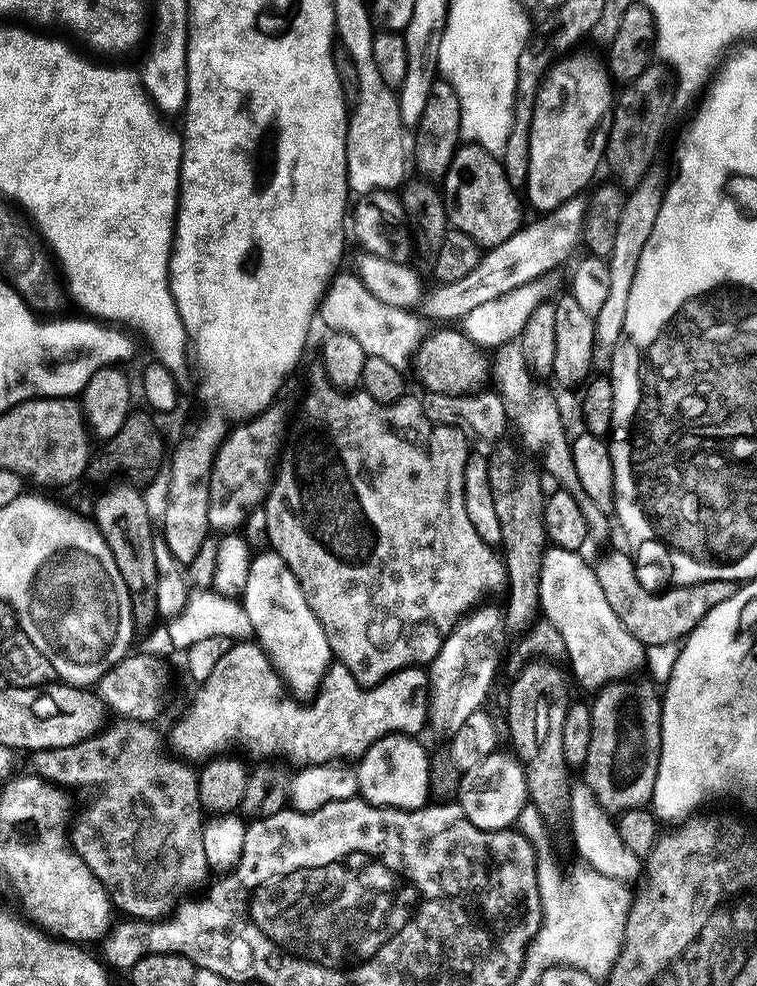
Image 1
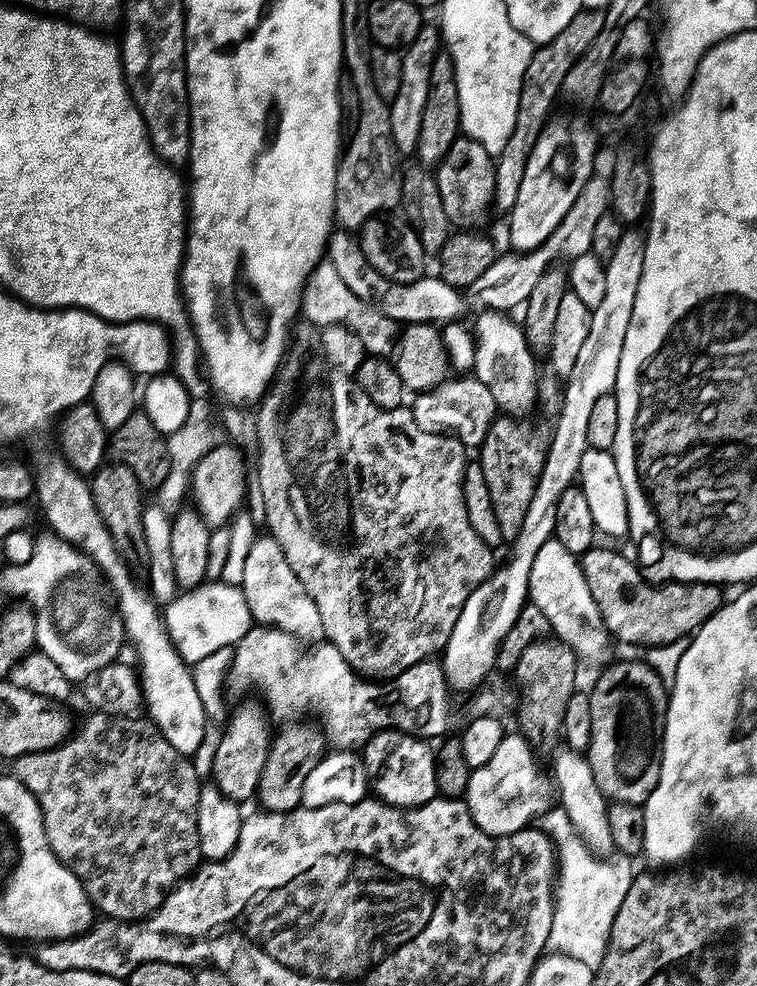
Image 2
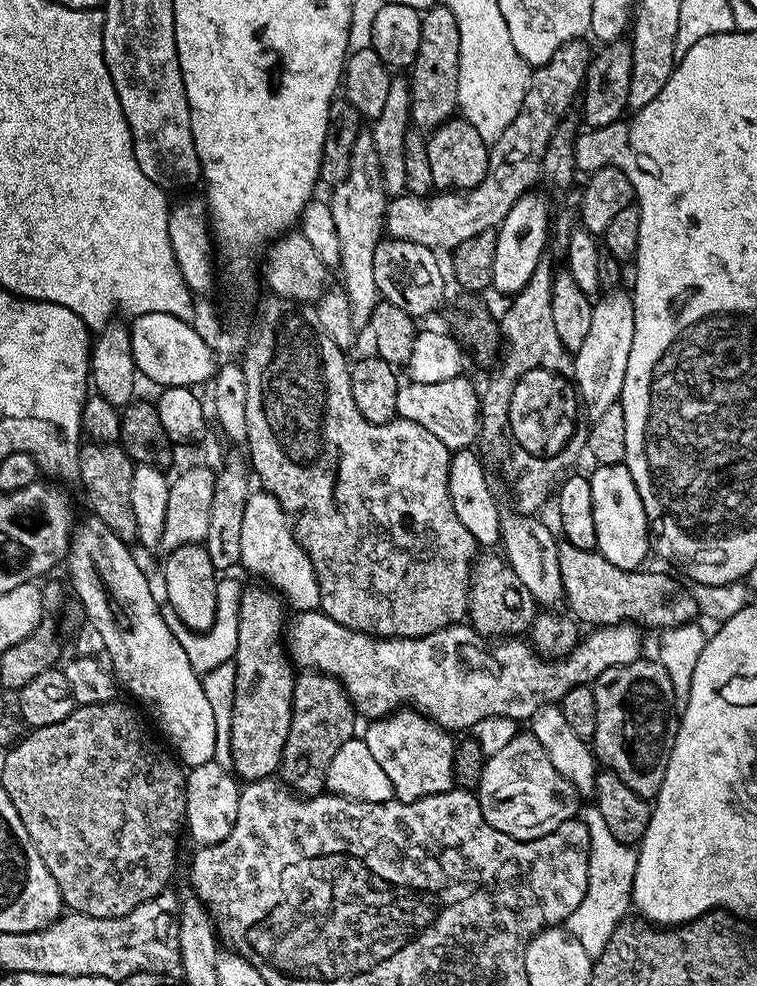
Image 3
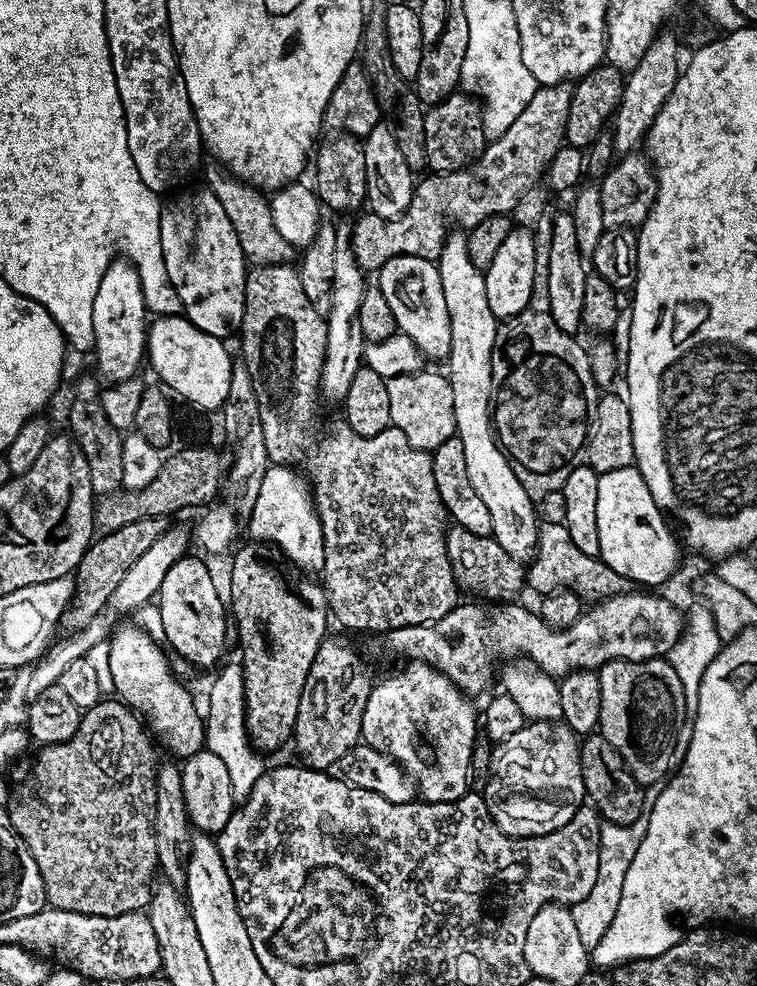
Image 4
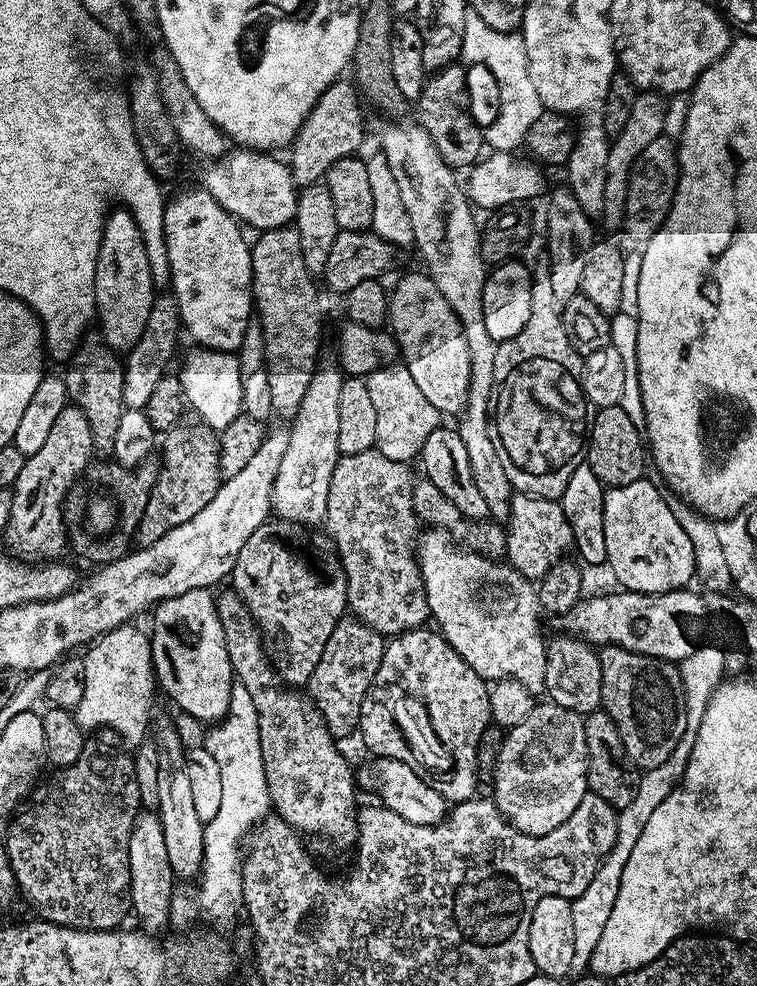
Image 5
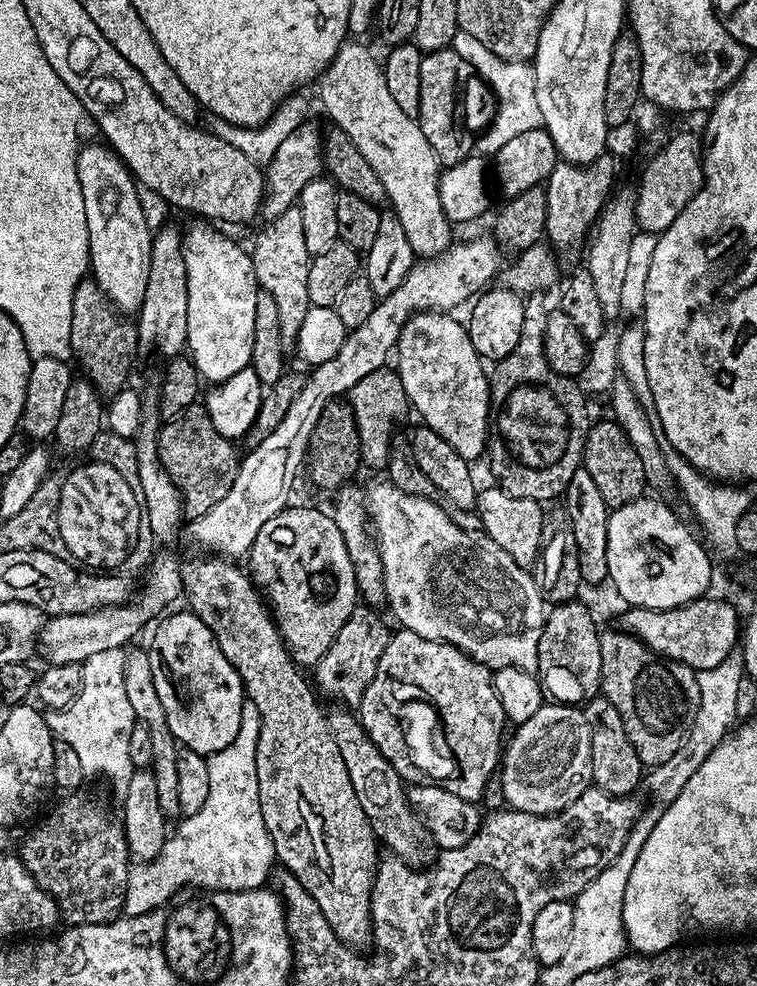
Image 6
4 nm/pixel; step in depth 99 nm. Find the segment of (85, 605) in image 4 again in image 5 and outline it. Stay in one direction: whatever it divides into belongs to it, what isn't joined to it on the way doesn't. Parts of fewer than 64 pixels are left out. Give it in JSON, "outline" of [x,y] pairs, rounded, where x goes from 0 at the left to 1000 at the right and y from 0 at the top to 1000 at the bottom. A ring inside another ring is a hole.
{"outline":[[[248,416],[239,422],[238,427],[225,432],[222,438],[215,439],[211,458],[211,480],[198,491],[193,517],[188,521],[185,539],[182,541],[184,555],[192,556],[209,546],[225,542],[230,533],[240,533],[240,529],[251,529],[277,505],[283,505],[291,496],[293,484],[289,475],[289,439],[287,435]]]}

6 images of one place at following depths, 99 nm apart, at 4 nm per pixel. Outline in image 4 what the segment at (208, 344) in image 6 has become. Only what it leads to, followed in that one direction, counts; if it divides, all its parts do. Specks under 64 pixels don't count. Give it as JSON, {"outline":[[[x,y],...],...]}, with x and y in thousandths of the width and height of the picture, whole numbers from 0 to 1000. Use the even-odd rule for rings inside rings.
{"outline":[[[266,189],[255,195],[242,195],[232,197],[239,199],[229,198],[229,203],[223,207],[221,204],[211,213],[214,262],[219,266],[219,278],[225,278],[225,286],[238,303],[242,319],[248,322],[252,329],[279,341],[301,343],[305,337],[306,340],[316,338],[322,317],[322,291],[329,273],[320,249],[316,248],[314,237],[309,235],[297,210],[288,205],[276,190]]]}

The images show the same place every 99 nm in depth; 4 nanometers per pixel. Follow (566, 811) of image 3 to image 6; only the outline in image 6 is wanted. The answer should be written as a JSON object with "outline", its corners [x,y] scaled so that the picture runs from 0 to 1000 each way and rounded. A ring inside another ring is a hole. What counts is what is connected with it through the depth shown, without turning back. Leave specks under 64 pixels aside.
{"outline":[[[721,712],[700,728],[700,732],[686,735],[670,752],[663,763],[663,778],[658,783],[661,799],[672,820],[707,828],[732,828],[766,808],[782,795],[782,770],[779,769],[779,735],[770,721],[754,714]]]}

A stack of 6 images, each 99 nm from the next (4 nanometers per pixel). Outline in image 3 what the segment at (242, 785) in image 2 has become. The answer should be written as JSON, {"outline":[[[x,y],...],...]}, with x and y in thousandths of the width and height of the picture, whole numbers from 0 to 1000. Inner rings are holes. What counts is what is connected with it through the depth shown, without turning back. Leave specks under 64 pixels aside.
{"outline":[[[324,595],[318,602],[309,666],[312,683],[304,728],[305,782],[322,793],[353,791],[366,782],[367,772],[378,757],[378,744],[383,742],[386,705],[392,687],[384,668],[373,660],[371,654],[370,657],[365,654],[365,644],[369,641],[371,644],[378,633],[376,614],[363,599],[342,595]]]}

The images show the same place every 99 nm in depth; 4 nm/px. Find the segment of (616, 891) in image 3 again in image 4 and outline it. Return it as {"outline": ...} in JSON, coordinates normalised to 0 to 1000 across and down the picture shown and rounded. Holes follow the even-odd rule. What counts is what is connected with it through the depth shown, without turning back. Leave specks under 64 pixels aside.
{"outline":[[[848,827],[831,836],[793,837],[793,865],[790,866],[790,891],[779,907],[769,911],[769,915],[754,918],[758,940],[769,951],[769,955],[781,962],[801,947],[806,935],[811,935],[811,927],[816,927],[816,914],[822,911],[822,895],[827,895],[827,882],[832,882],[832,874],[838,874],[838,866],[843,866],[843,858],[853,846],[855,827]]]}

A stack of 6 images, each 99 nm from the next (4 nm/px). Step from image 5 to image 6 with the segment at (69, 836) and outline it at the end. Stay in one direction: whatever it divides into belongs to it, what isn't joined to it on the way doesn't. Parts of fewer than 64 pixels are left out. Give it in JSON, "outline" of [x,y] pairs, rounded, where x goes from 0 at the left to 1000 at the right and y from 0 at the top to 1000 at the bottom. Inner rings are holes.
{"outline":[[[106,805],[86,806],[90,808],[28,854],[24,867],[45,895],[50,895],[50,899],[69,909],[78,928],[83,932],[86,929],[91,938],[145,937],[164,924],[164,908],[169,898],[172,865],[164,838],[119,808],[100,806]]]}

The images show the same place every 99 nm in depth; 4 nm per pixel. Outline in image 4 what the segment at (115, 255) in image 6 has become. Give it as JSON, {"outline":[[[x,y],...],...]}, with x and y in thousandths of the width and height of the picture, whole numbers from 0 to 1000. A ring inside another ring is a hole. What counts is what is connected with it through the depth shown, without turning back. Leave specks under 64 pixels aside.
{"outline":[[[155,262],[135,278],[135,286],[129,286],[129,298],[124,298],[124,343],[127,352],[124,362],[127,369],[132,372],[135,380],[143,384],[144,390],[166,387],[181,380],[180,377],[193,365],[193,354],[196,352],[196,330],[198,328],[198,317],[190,299],[188,298],[188,286],[182,282],[182,274],[174,269],[174,265],[168,262]]]}

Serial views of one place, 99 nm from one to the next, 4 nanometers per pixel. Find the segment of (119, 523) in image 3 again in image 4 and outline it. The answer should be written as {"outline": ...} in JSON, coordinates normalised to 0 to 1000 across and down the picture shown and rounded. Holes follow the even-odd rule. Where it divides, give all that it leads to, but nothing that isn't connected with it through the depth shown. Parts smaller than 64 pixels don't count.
{"outline":[[[111,381],[100,389],[95,411],[90,414],[92,441],[103,448],[108,460],[114,460],[114,473],[119,473],[119,493],[128,504],[143,503],[164,495],[161,489],[161,448],[164,442],[140,424],[140,416],[132,407],[133,390]]]}

